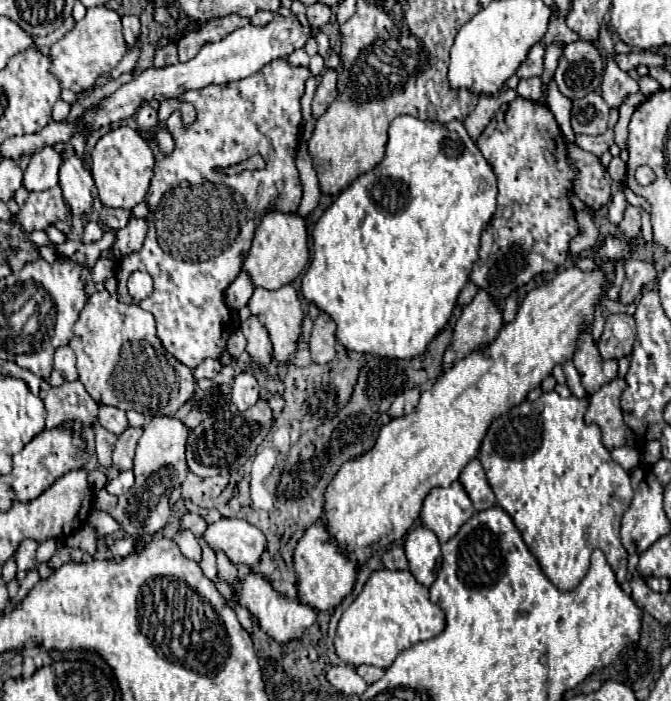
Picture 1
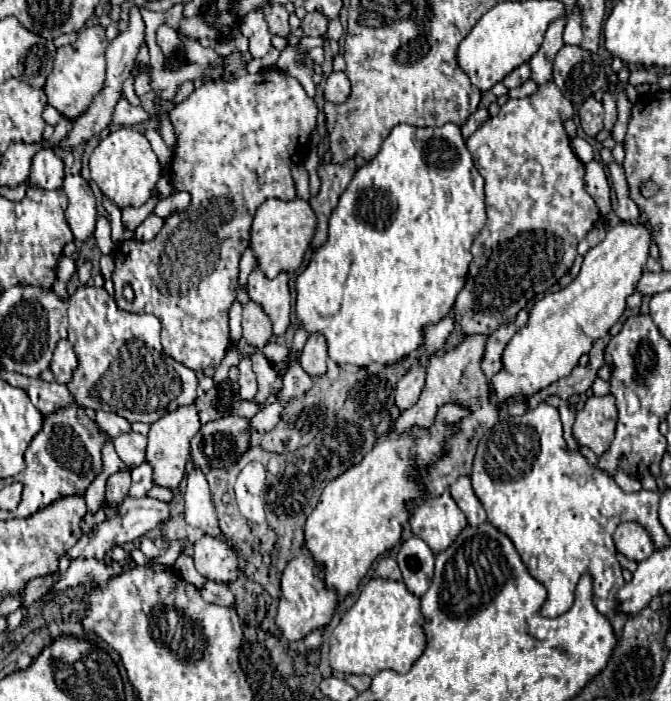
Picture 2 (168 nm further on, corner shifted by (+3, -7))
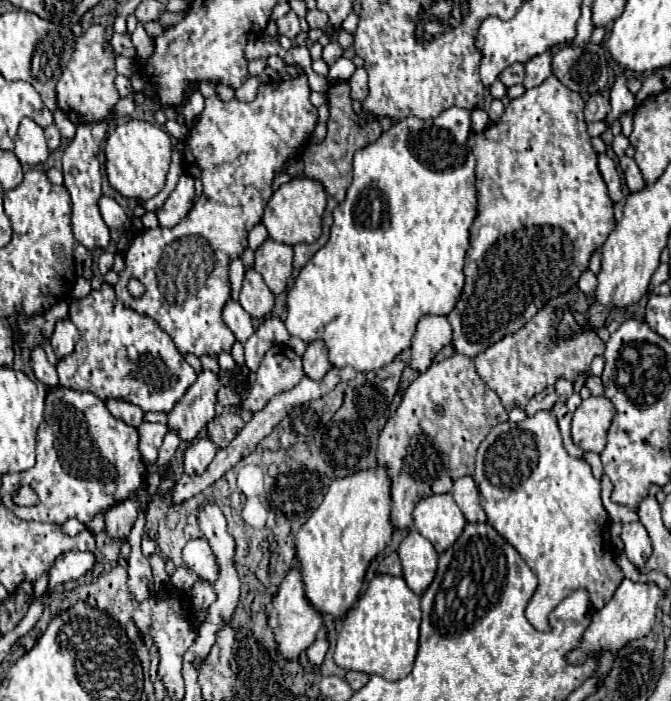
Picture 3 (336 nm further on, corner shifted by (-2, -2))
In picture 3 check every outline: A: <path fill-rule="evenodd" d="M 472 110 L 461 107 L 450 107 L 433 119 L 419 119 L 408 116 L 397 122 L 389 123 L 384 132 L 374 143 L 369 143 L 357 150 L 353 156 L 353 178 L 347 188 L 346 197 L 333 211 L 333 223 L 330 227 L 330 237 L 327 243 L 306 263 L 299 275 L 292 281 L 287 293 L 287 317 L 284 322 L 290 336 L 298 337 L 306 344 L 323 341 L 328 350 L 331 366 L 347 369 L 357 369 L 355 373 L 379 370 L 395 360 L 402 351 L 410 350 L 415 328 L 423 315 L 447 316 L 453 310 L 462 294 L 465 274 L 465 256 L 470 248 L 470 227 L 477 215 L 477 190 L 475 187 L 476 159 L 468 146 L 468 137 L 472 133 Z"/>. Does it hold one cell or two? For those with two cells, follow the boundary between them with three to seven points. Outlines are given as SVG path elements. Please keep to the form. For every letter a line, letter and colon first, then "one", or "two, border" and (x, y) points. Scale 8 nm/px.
A: one

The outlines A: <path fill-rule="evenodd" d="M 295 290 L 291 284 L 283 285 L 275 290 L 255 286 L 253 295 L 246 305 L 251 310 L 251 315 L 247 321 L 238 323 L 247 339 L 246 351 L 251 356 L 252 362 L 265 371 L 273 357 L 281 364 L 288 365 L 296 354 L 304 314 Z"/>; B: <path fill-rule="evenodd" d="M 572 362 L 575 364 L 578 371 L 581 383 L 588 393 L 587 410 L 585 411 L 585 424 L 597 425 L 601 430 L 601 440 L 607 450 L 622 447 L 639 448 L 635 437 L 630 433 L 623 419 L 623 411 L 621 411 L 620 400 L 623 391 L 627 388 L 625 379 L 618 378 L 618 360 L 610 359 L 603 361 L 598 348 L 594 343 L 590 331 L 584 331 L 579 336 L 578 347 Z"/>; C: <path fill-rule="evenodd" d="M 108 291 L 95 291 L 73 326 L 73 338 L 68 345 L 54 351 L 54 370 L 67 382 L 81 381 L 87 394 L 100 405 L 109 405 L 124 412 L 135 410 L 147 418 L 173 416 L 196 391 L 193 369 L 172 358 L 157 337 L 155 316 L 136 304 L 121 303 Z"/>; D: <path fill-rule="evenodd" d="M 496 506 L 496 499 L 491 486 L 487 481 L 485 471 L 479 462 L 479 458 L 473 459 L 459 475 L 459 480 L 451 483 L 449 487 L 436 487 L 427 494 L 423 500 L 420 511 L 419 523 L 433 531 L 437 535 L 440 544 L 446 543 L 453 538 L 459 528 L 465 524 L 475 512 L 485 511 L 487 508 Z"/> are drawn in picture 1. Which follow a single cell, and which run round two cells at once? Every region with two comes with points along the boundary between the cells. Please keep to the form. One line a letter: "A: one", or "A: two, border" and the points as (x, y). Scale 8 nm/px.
A: two, border (251, 314), (254, 314), (266, 329), (274, 356)
B: two, border (617, 378), (606, 382), (588, 396)
C: two, border (69, 344), (75, 355), (75, 368), (78, 379)
D: two, border (459, 480), (458, 482), (468, 496), (475, 511)

